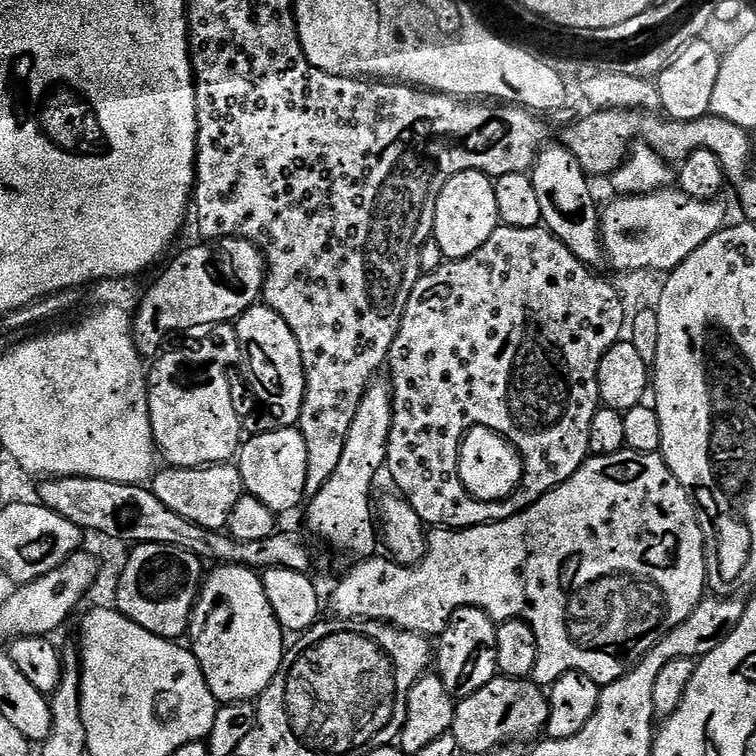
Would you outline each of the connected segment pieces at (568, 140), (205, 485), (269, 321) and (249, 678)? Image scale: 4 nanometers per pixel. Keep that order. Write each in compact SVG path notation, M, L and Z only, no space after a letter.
M596 110L585 120L572 124L564 132L562 143L571 150L574 158L584 167L589 177L611 177L612 173L620 169L620 165L628 158L630 149L641 140L653 148L663 160L669 162L683 162L694 150L705 148L718 158L724 167L724 175L729 181L740 180L748 172L752 164L752 140L749 129L734 126L734 122L722 116L709 114L697 120L683 121L671 118L659 120L659 115L651 111L609 111Z
M235 463L209 464L207 468L168 466L163 470L165 472L157 471L150 480L152 492L158 502L162 502L162 506L170 506L174 514L182 514L182 518L203 528L215 532L227 529L230 516L234 514L234 506L238 506L238 498L246 494L242 474Z
M257 302L251 308L245 310L234 324L234 336L244 347L244 356L248 359L248 372L252 375L252 388L256 391L256 400L264 407L264 412L260 412L253 418L253 429L261 432L273 432L279 428L290 428L300 423L302 414L302 402L304 395L308 393L308 383L304 377L304 363L298 342L286 326L286 322L272 308L263 302Z
M238 564L216 566L207 573L206 579L203 581L200 589L200 599L197 600L196 608L192 612L192 623L190 625L191 636L190 647L202 666L202 674L206 678L206 686L210 686L210 694L214 694L214 698L221 705L237 704L243 700L255 701L257 698L263 696L266 689L270 686L270 682L275 680L278 670L285 667L284 653L286 651L286 643L284 644L284 639L286 639L286 633L280 627L278 618L274 614L274 606L270 606L270 598L266 598L266 590L264 589L261 573L250 568L243 568Z

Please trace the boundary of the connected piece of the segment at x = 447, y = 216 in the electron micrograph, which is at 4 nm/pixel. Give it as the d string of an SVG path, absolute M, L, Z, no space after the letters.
M466 170L462 174L454 174L446 186L442 186L442 194L438 194L438 202L434 210L434 226L432 234L445 261L461 260L470 254L474 254L494 234L496 228L501 227L500 215L498 214L498 198L496 197L496 186L493 177L478 170Z

